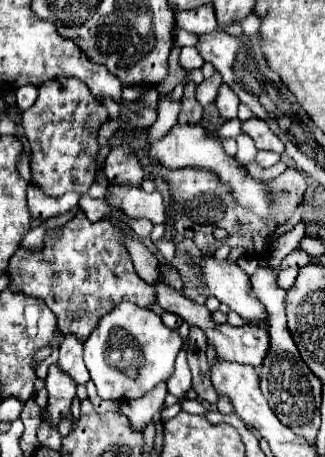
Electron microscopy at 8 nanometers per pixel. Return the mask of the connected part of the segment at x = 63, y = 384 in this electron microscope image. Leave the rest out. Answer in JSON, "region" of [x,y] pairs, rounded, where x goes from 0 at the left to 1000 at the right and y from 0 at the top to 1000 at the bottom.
{"region":[[[175,796],[151,801],[145,818],[145,858],[151,858],[151,880],[132,893],[126,919],[151,923],[163,937],[182,937],[188,919],[218,902],[218,880],[231,871],[231,836],[194,818]]]}

